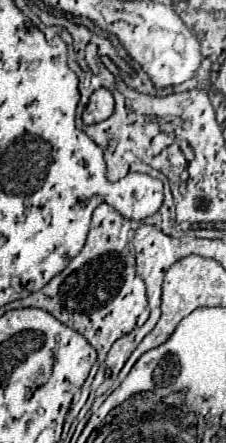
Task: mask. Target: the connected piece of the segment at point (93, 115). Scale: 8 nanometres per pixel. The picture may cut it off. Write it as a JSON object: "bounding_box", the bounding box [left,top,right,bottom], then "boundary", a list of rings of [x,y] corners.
{"bounding_box":[84,88,114,124],"boundary":[[[100,88],[90,96],[90,102],[84,110],[84,124],[98,124],[102,120],[106,120],[108,116],[112,116],[114,112],[114,96],[110,94],[110,90]]]}

